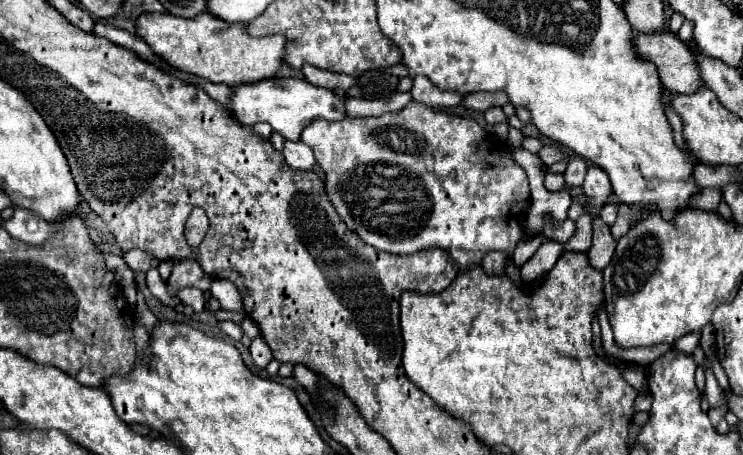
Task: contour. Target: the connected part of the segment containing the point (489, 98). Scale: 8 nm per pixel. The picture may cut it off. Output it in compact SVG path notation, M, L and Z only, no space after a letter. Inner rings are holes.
M478 92L462 98L462 106L476 112L486 112L492 106L504 106L506 102L508 98L504 96L504 92Z

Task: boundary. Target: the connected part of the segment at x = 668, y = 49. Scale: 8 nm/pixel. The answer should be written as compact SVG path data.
M672 32L658 36L634 36L634 50L642 60L656 66L658 78L670 92L692 94L700 86L700 74L690 48Z

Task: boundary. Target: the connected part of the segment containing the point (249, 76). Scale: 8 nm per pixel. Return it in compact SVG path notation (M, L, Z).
M208 10L196 18L178 18L172 14L142 14L136 22L136 28L140 38L170 66L226 86L254 84L274 78L282 68L286 56L284 36L250 36L246 24L220 20Z

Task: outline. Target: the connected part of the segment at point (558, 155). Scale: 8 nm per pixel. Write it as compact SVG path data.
M544 146L538 156L540 156L540 160L542 160L546 166L556 164L556 162L562 162L562 160L566 160L566 162L572 160L572 154L568 154L566 150L560 150L560 148L556 148L556 146Z

